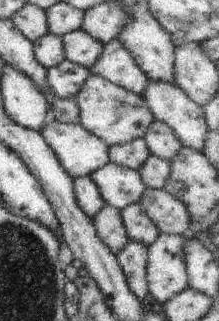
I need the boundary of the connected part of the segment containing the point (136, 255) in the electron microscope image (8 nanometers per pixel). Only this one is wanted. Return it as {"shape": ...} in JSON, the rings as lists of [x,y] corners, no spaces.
{"shape":[[[128,241],[124,248],[116,253],[120,268],[126,277],[128,288],[140,301],[148,296],[147,258],[148,247],[143,244]]]}

